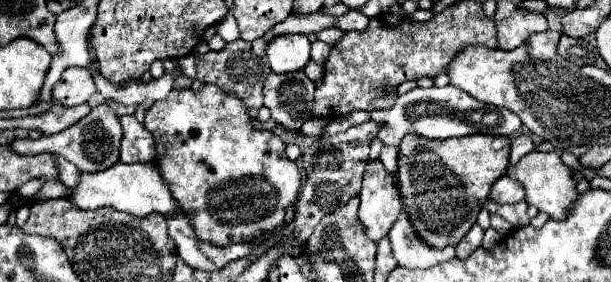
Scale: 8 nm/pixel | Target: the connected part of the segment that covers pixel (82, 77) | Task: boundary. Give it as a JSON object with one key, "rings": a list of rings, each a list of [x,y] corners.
{"rings":[[[69,67],[63,71],[61,79],[53,89],[53,103],[61,105],[79,105],[85,103],[97,91],[93,75],[87,67]]]}

